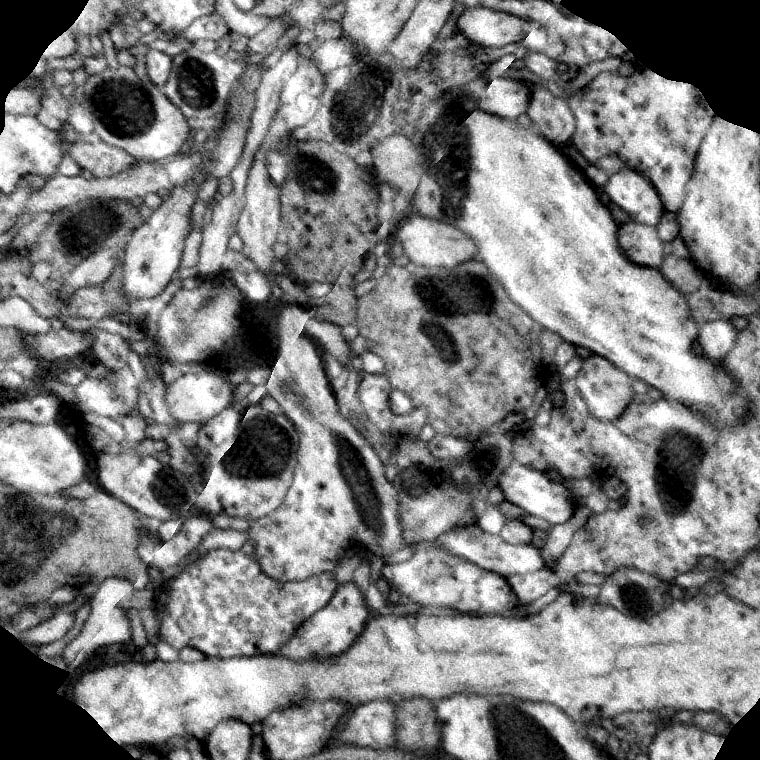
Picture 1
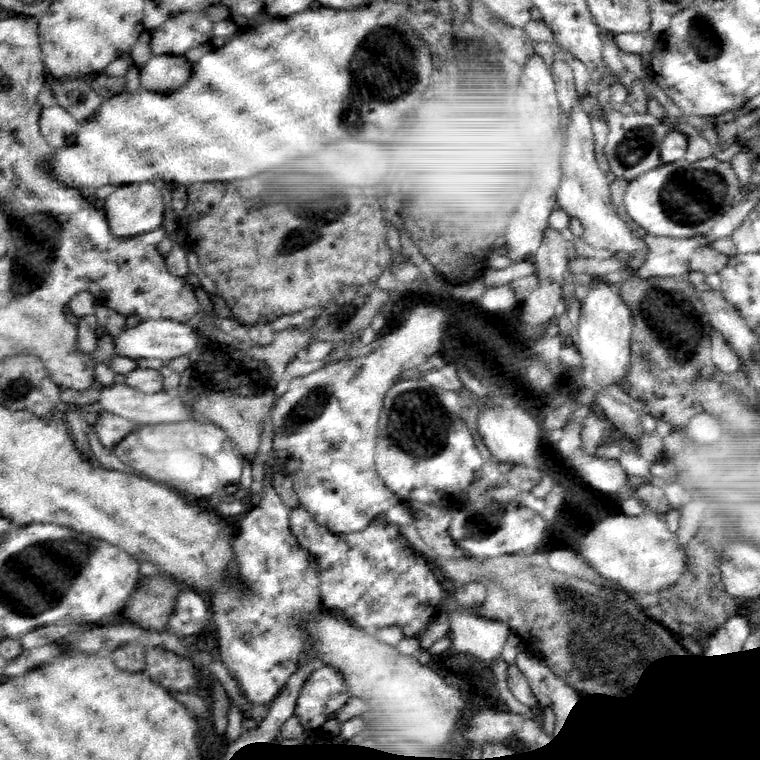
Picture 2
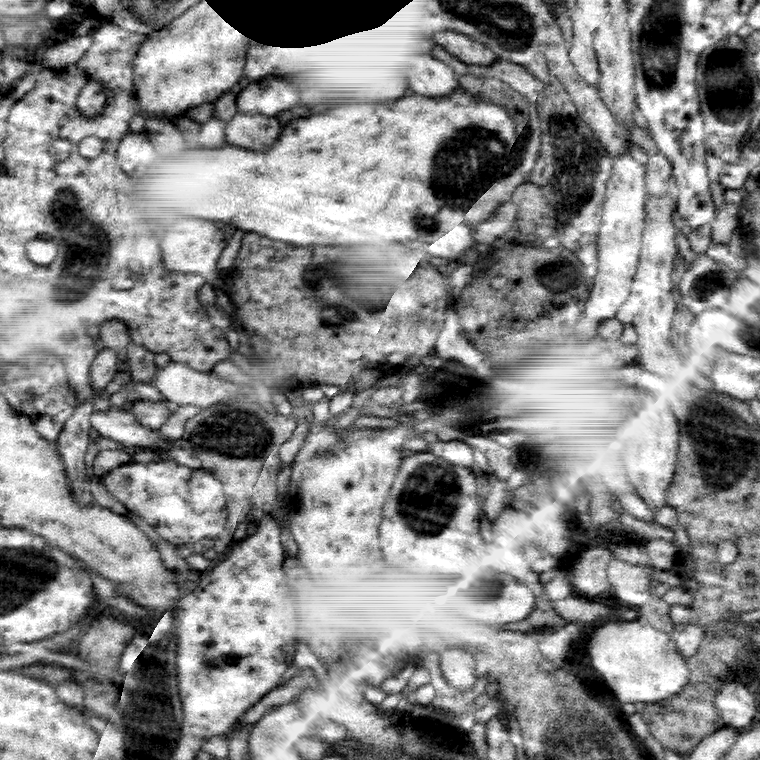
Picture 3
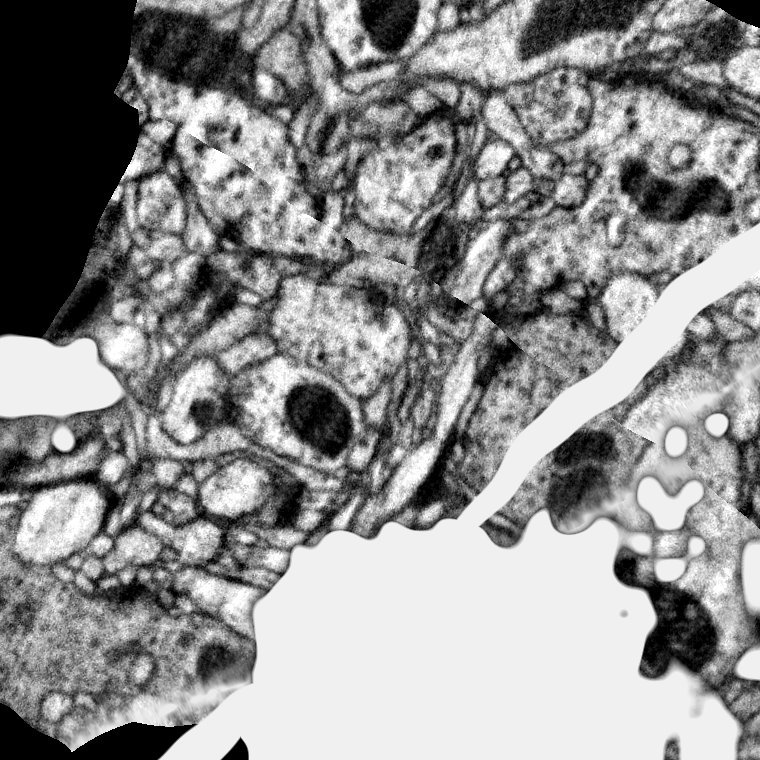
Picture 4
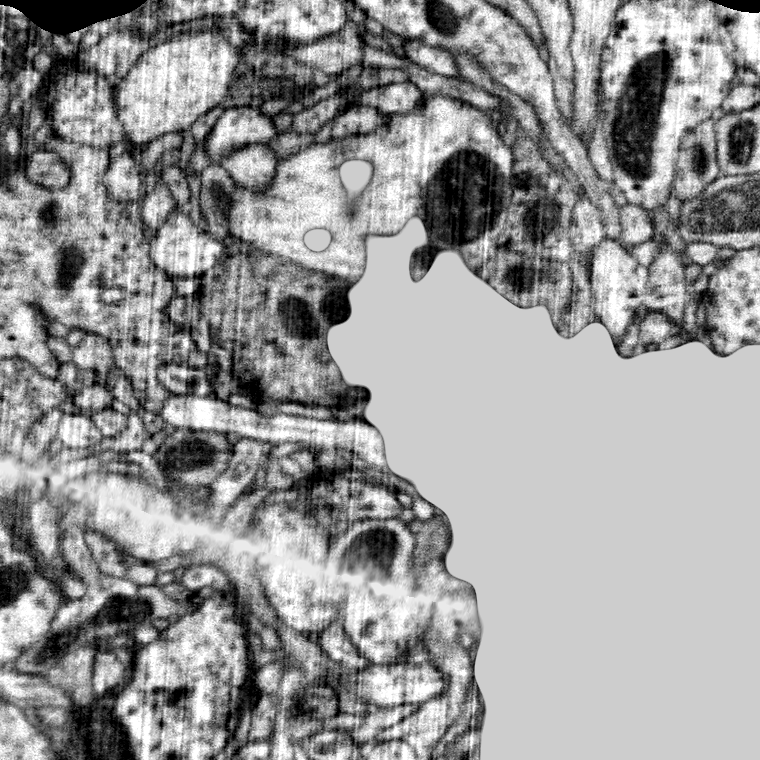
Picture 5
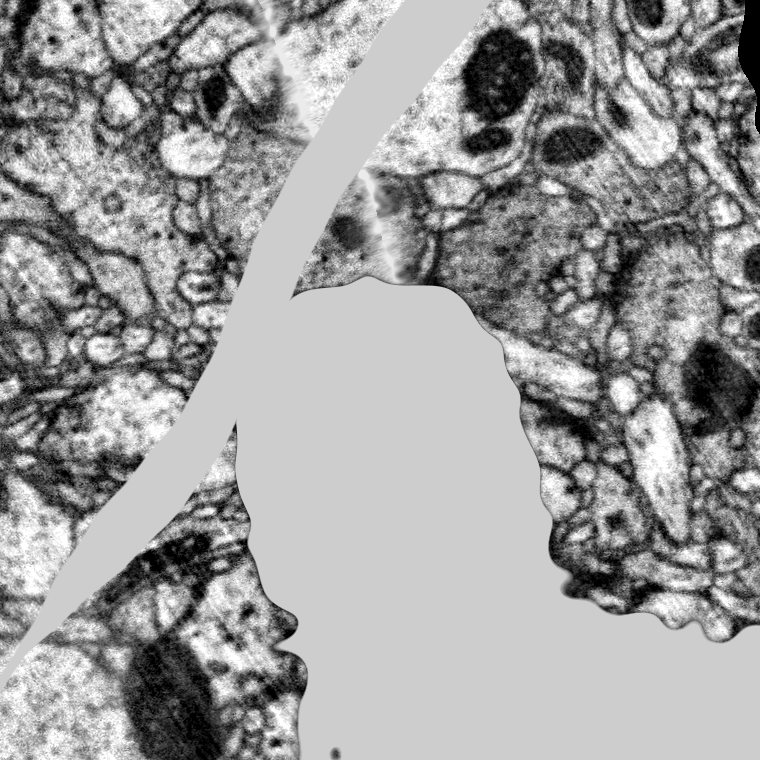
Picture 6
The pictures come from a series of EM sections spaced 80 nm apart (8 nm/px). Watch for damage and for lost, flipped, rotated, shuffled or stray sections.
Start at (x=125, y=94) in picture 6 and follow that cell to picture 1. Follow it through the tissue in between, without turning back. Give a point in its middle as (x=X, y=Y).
(x=716, y=337)

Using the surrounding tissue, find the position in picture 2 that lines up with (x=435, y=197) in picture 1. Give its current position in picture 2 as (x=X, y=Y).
(x=367, y=115)

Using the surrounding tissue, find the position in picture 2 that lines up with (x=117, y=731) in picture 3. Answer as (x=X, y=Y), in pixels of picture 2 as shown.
(x=172, y=729)

